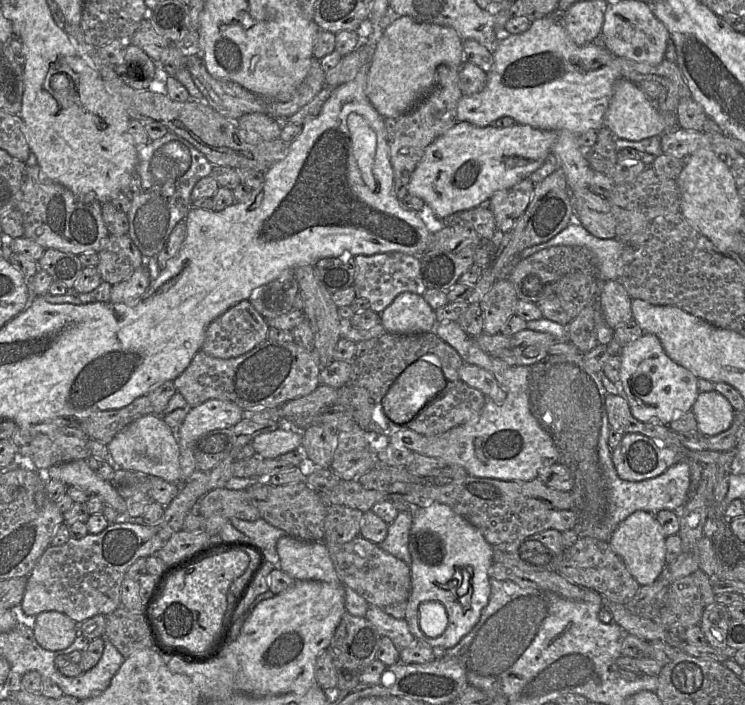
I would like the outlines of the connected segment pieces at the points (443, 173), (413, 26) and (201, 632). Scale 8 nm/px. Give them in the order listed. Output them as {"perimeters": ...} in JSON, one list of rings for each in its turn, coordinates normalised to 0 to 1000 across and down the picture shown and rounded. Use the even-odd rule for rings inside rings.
{"perimeters":[[[[615,172],[572,210],[550,252],[548,274],[570,285],[572,304],[583,304],[595,312],[655,288],[667,271],[710,252],[741,217],[748,194],[748,186],[695,174],[683,180],[642,180]]],[[[537,23],[515,41],[503,65],[490,130],[514,167],[533,166],[552,156],[577,129],[589,92],[619,95],[621,89],[621,57],[611,41]]],[[[313,780],[281,790],[232,816],[220,841],[207,858],[204,874],[217,909],[235,919],[251,919],[266,928],[285,923],[293,913],[305,865],[305,841],[314,823],[336,800],[334,786]]]]}

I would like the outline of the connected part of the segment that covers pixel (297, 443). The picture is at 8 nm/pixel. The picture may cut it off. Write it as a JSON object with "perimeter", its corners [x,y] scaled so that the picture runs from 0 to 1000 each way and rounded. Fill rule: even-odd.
{"perimeter":[[[377,604],[366,613],[346,617],[337,630],[350,651],[373,651],[377,645],[403,635],[405,624],[404,611]]]}

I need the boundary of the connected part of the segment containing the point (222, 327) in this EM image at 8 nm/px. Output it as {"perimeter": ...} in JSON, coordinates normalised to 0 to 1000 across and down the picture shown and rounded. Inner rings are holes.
{"perimeter":[[[325,426],[281,460],[268,498],[297,509],[319,506],[357,482],[360,467],[361,462],[357,458],[357,452],[333,426]]]}

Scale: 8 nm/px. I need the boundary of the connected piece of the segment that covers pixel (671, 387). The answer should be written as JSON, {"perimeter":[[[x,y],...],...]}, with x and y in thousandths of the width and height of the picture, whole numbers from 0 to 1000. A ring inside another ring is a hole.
{"perimeter":[[[866,472],[832,498],[832,542],[830,559],[840,565],[848,589],[862,599],[897,601],[909,590],[925,584],[940,556],[937,536],[923,523],[903,512],[893,499],[886,481]]]}

